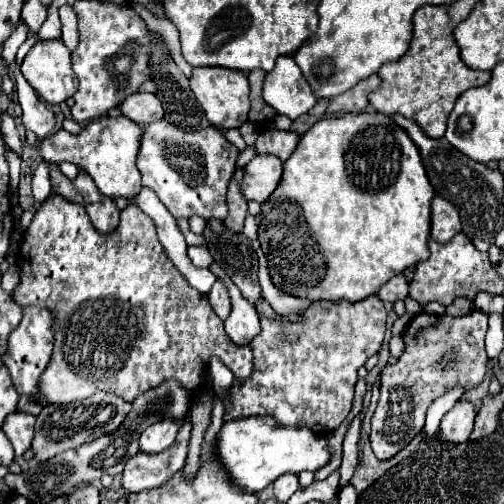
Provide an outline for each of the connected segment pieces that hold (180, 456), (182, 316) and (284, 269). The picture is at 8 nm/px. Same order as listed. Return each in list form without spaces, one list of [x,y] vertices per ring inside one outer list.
[[[191,422],[181,426],[175,444],[167,448],[167,452],[159,452],[159,454],[139,452],[131,456],[123,470],[121,488],[125,492],[141,492],[141,490],[163,486],[185,464],[189,432],[191,432]]]
[[[51,194],[39,204],[31,226],[23,236],[19,270],[21,284],[13,292],[13,300],[19,306],[49,308],[55,318],[55,350],[39,380],[41,394],[51,404],[85,400],[99,390],[135,402],[137,396],[157,388],[169,378],[175,378],[187,392],[187,398],[193,400],[207,386],[211,356],[217,356],[237,380],[245,380],[253,372],[251,346],[239,346],[227,336],[223,320],[213,312],[209,296],[199,294],[199,290],[183,280],[183,274],[171,264],[167,252],[163,252],[153,220],[141,212],[135,202],[129,202],[127,208],[121,210],[119,226],[113,232],[101,234],[91,224],[85,208],[63,196]]]
[[[345,114],[345,116],[325,116],[319,120],[307,134],[301,136],[295,152],[285,160],[283,178],[275,192],[269,196],[269,200],[261,206],[261,220],[259,220],[259,240],[261,248],[267,256],[269,270],[273,284],[279,286],[285,294],[309,298],[309,300],[363,300],[371,294],[375,294],[391,276],[401,274],[407,266],[413,266],[421,260],[427,260],[429,256],[429,228],[431,228],[431,200],[435,198],[435,190],[431,188],[427,180],[427,172],[423,168],[419,148],[415,148],[415,142],[399,128],[389,116],[383,114]]]

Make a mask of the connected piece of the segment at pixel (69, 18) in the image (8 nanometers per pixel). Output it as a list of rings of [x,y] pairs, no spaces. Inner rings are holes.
[[[65,4],[61,10],[59,10],[59,18],[61,18],[61,24],[63,24],[63,42],[69,46],[69,50],[75,50],[77,46],[77,16],[75,16],[75,10],[71,4]]]

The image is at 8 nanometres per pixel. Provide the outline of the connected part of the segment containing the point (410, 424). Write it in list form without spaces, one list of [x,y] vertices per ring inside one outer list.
[[[475,308],[461,318],[453,318],[449,314],[435,316],[435,314],[421,312],[415,316],[413,324],[415,322],[421,324],[423,330],[427,324],[435,324],[435,318],[441,318],[441,358],[437,356],[427,336],[419,336],[419,338],[407,336],[405,350],[397,360],[397,364],[383,368],[381,398],[371,420],[371,436],[369,436],[371,450],[379,460],[387,460],[395,456],[401,448],[405,448],[415,438],[417,432],[421,432],[427,410],[435,402],[435,398],[443,396],[453,388],[463,388],[465,392],[469,392],[485,378],[487,364],[489,364],[485,352],[487,314]]]

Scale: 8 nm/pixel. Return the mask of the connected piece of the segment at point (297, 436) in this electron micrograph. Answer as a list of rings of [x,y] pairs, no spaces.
[[[249,416],[223,422],[215,438],[215,460],[225,468],[235,488],[243,492],[261,492],[283,474],[319,470],[329,460],[327,442],[309,428],[283,428],[271,416]]]

